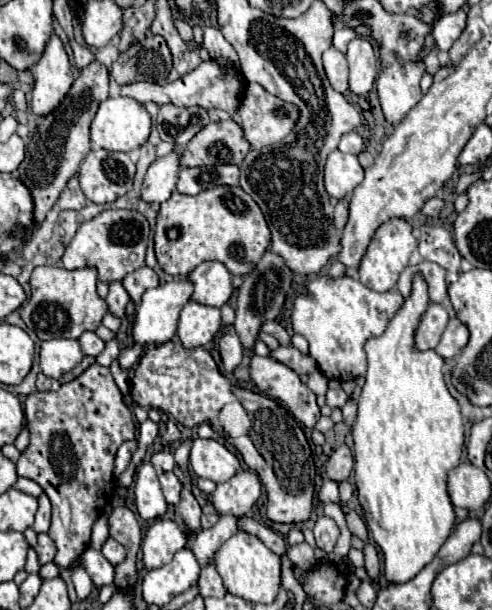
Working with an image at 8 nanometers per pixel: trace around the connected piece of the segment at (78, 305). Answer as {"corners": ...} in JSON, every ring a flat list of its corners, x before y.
{"corners":[[39,266,31,274,31,298,21,306,21,318,39,340,79,338,87,330,97,330,107,314,107,302,97,294,95,268,65,270,57,266]]}

